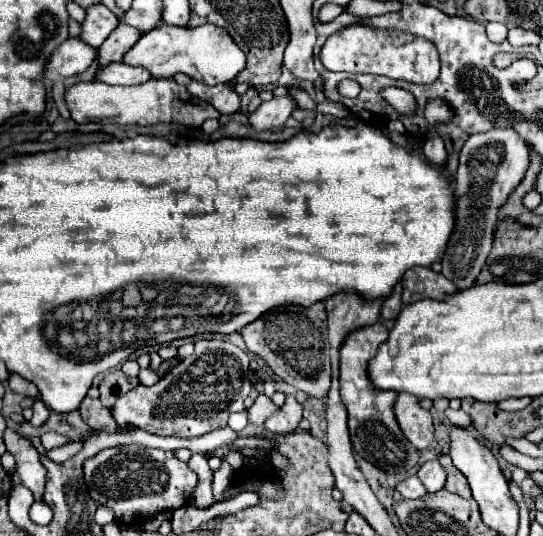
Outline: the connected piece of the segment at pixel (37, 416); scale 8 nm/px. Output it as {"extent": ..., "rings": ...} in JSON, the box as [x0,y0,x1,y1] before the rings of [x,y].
{"extent":[31,400,49,426],"rings":[[[35,400],[35,404],[33,404],[33,418],[31,418],[31,424],[33,424],[33,426],[41,426],[47,418],[49,418],[49,408],[47,408],[41,400]]]}

